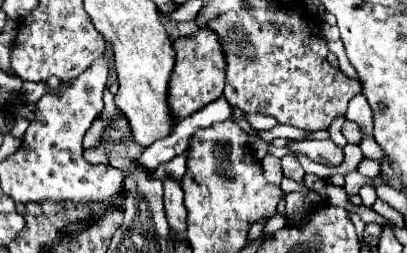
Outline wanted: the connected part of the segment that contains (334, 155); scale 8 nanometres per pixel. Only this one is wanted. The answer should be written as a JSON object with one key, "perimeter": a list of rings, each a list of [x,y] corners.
{"perimeter":[[[301,140],[291,142],[289,150],[309,156],[313,162],[325,164],[325,166],[339,166],[343,162],[343,148],[339,148],[333,140]]]}

